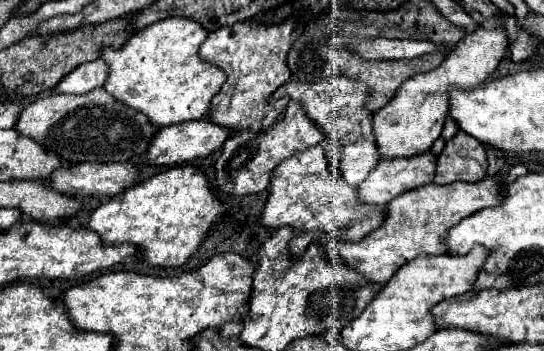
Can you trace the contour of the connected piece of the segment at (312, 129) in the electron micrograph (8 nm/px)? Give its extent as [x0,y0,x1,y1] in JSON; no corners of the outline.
[215,102,323,196]

